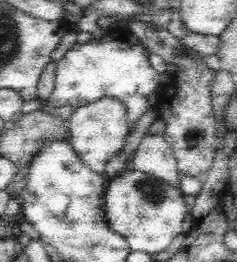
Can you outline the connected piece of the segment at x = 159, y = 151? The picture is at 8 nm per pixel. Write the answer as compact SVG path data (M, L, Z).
M147 135L131 157L132 169L153 176L179 191L181 195L181 170L174 152L164 136Z

